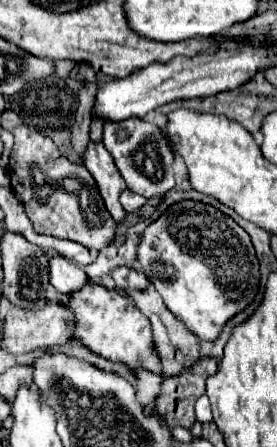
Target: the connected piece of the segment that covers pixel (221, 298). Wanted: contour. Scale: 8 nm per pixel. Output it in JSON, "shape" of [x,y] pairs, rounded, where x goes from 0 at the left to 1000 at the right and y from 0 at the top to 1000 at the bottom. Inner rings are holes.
{"shape":[[[653,447],[617,456],[560,497],[545,497],[502,532],[495,582],[538,631],[581,658],[596,685],[726,761],[783,761],[805,725],[870,698],[935,644],[935,586],[892,519],[819,479],[762,456]]]}

